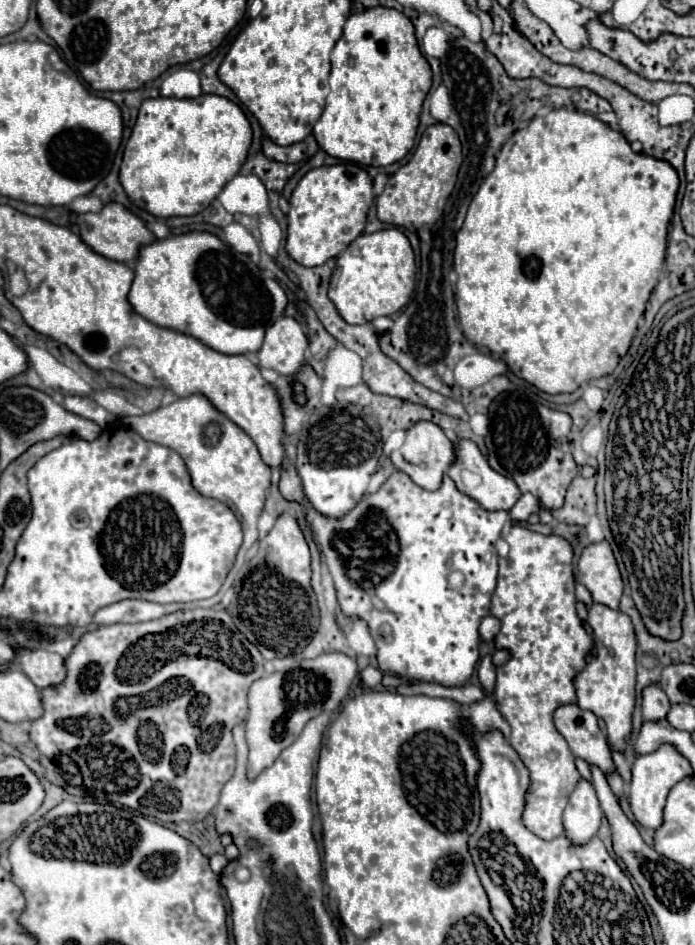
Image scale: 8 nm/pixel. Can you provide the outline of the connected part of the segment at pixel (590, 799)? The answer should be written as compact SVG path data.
M581 780L573 794L569 796L567 808L563 812L563 828L565 838L575 846L587 844L601 826L603 812L599 808L599 800L591 782Z

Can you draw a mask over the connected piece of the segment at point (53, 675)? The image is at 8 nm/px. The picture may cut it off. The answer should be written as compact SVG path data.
M25 648L17 652L15 664L23 668L23 672L31 678L31 682L43 690L49 686L57 686L65 680L65 660L59 654L53 654L45 648Z

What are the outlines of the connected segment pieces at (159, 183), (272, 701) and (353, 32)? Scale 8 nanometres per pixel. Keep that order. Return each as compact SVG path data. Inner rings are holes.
M201 94L197 98L149 98L141 104L131 138L125 146L119 180L131 202L157 218L193 216L205 210L221 188L243 166L251 146L251 126L243 110L229 98L217 94Z
M339 652L323 654L315 660L297 660L287 670L273 672L257 680L249 690L249 716L245 722L245 734L249 744L247 778L255 780L275 758L291 746L301 734L307 720L321 712L333 712L345 698L349 684L357 674L357 662Z
M383 6L353 14L343 28L343 36L331 52L331 66L331 92L327 96L327 106L313 128L317 144L329 156L351 160L363 166L389 166L405 158L415 144L419 114L431 88L431 66L419 50L411 20L405 14Z

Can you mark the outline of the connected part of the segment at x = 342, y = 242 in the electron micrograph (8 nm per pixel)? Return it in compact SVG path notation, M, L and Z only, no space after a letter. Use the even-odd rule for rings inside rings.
M335 164L335 166L321 166L309 170L291 196L291 208L287 214L287 252L291 258L303 266L319 266L329 258L341 254L365 228L367 210L373 200L373 180L371 176L357 164Z

